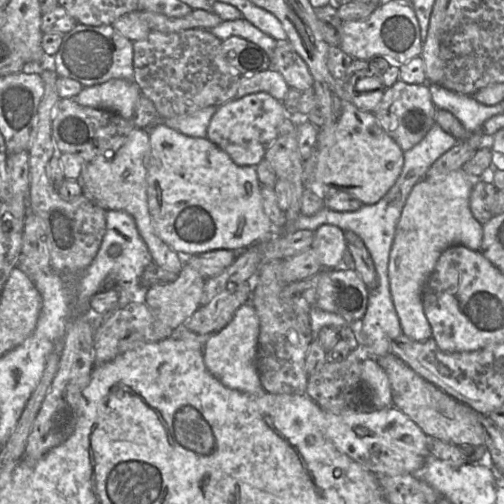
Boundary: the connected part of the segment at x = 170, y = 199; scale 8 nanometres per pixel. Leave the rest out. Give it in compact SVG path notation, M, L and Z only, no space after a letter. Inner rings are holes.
M164 124L149 126L149 149L144 158L147 175L148 208L160 239L182 256L217 249L240 252L274 232L261 200L256 168L236 164L208 138L187 136Z

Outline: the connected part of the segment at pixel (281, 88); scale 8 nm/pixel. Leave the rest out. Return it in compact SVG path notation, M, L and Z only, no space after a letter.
M273 68L242 75L235 99L256 92L267 92L279 101L283 101L290 87L283 76Z

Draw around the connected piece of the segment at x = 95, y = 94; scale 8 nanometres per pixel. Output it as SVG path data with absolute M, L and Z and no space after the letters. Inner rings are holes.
M110 79L84 87L74 99L82 106L103 109L131 119L141 90L134 80Z

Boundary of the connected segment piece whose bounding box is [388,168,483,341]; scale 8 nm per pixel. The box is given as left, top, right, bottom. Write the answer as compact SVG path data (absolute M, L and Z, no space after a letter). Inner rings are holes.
M461 168L439 178L423 178L412 188L398 220L389 255L388 279L393 304L402 332L415 341L432 337L432 328L423 308L423 290L441 253L451 245L464 245L480 251L483 226L470 209L473 187Z

